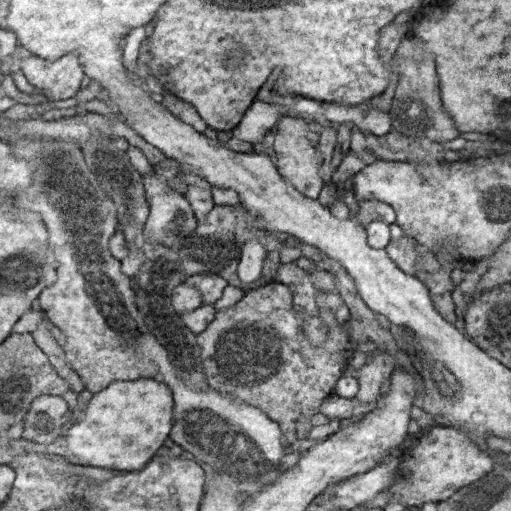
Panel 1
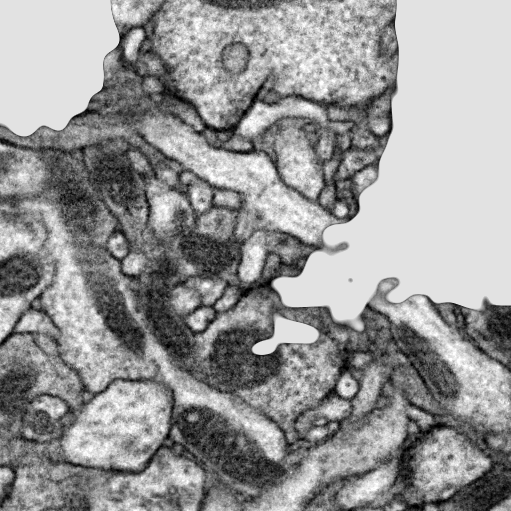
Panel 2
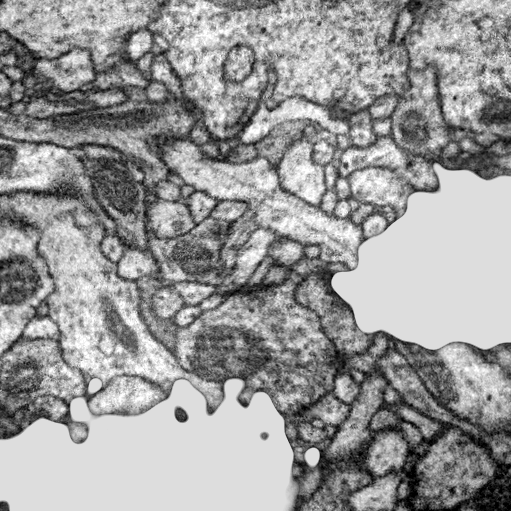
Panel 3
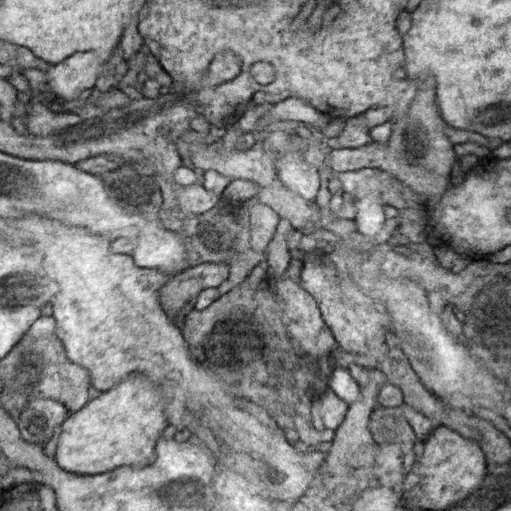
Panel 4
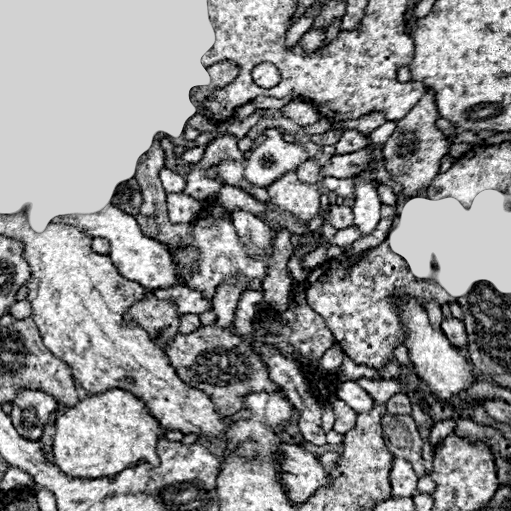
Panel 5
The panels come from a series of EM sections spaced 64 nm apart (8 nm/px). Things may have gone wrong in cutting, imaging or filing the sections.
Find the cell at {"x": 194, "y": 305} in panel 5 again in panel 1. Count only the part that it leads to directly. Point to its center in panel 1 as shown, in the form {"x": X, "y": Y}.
{"x": 212, "y": 285}

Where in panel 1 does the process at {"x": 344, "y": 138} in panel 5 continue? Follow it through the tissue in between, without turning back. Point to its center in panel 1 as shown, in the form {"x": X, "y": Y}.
{"x": 376, "y": 144}

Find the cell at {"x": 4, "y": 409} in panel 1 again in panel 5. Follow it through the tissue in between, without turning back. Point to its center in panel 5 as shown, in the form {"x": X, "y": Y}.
{"x": 15, "y": 353}

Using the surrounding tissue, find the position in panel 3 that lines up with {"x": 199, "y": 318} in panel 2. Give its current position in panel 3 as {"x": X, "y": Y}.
{"x": 185, "y": 315}

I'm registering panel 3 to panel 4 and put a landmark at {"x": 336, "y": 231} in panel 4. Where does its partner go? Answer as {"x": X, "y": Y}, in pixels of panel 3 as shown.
{"x": 342, "y": 239}

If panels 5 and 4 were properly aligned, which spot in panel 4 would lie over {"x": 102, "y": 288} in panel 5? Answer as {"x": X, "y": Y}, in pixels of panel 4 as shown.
{"x": 124, "y": 286}

